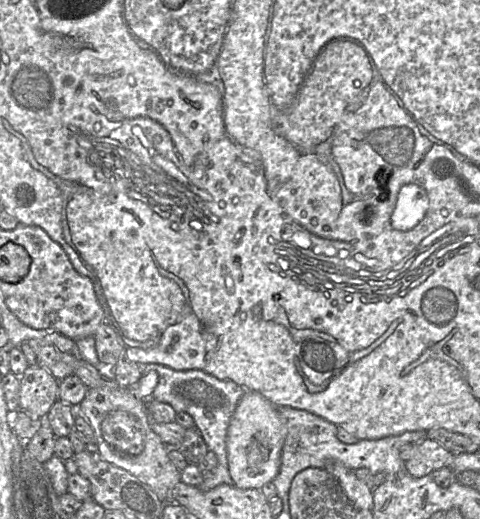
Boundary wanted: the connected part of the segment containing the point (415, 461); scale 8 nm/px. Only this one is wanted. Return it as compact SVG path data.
M424 439L416 443L416 453L406 461L408 472L414 477L422 477L442 467L450 467L454 454L435 440Z

